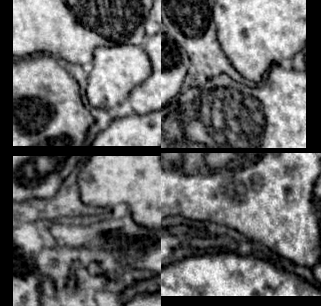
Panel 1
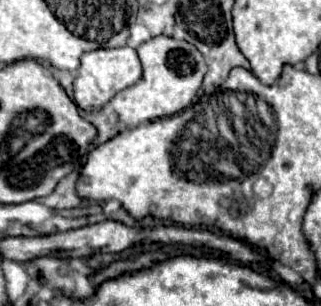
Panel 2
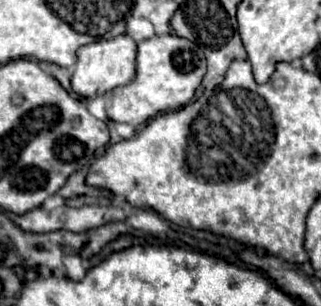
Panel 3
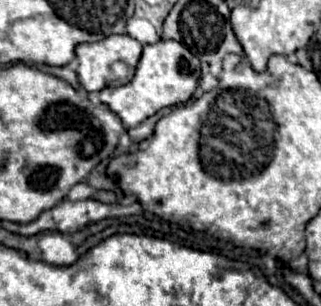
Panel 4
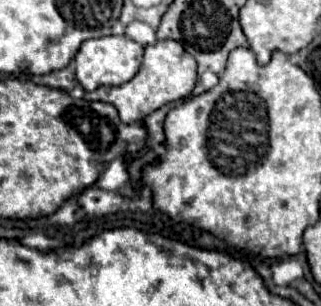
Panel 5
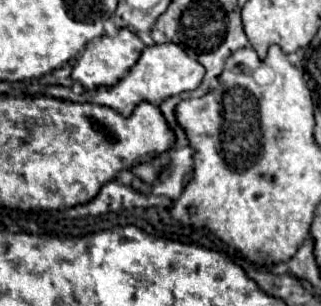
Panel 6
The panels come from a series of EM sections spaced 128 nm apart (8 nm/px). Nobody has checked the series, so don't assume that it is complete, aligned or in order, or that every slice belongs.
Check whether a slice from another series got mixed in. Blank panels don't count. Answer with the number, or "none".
none

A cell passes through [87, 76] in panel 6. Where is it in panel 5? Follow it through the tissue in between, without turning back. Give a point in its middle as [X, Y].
[113, 61]

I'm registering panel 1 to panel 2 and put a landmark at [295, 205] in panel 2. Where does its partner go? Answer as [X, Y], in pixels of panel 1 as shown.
[294, 194]

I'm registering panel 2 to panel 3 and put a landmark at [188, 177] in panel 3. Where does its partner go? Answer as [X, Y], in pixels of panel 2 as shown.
[190, 175]

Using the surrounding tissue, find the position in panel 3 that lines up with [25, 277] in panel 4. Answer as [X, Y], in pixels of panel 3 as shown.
[32, 274]

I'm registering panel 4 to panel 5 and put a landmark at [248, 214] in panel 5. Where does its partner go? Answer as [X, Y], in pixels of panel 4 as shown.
[250, 216]

